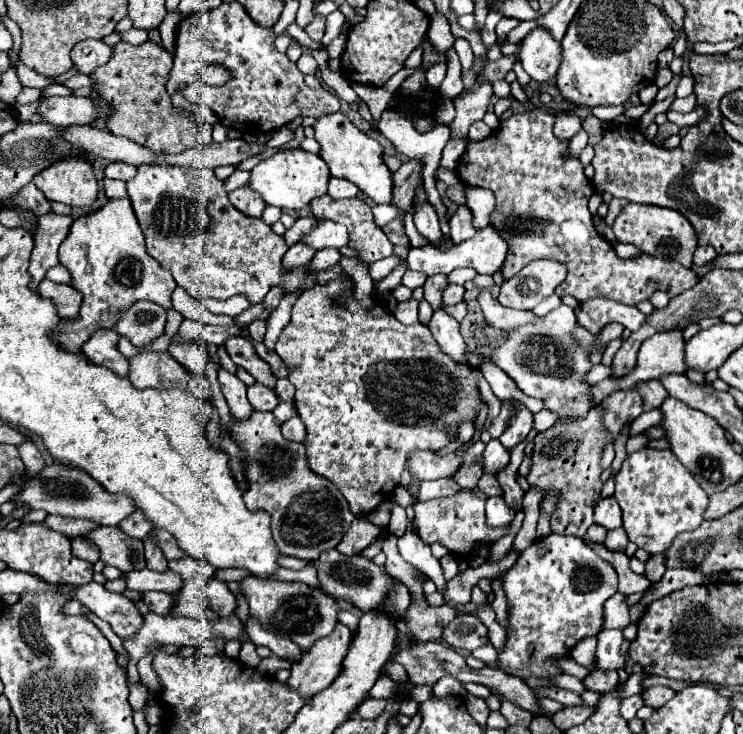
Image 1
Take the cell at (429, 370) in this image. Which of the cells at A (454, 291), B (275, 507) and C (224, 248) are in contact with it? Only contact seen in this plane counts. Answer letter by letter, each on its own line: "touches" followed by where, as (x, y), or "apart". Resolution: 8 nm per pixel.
A: apart
B: touches (328, 481)
C: touches (321, 285)

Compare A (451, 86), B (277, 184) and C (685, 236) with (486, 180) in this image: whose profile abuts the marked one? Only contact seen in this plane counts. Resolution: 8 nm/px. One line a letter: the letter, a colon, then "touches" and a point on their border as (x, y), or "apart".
A: apart
B: apart
C: touches (667, 259)

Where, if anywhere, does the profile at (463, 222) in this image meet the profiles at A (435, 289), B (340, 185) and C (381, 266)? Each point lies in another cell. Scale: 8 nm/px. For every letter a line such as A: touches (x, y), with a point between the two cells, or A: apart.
A: apart
B: apart
C: apart

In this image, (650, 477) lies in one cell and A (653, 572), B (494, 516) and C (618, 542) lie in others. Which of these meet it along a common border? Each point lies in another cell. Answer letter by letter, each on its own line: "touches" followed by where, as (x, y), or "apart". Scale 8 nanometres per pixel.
A: touches (657, 554)
B: apart
C: touches (625, 533)

